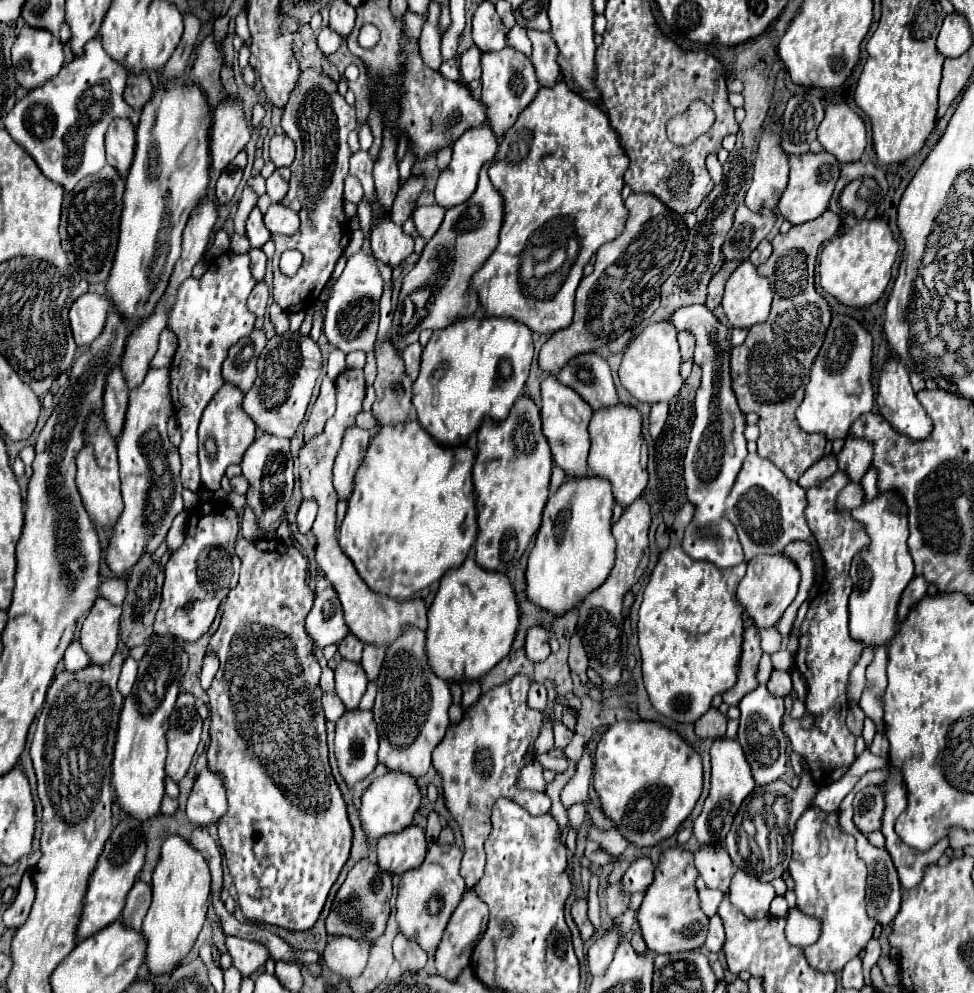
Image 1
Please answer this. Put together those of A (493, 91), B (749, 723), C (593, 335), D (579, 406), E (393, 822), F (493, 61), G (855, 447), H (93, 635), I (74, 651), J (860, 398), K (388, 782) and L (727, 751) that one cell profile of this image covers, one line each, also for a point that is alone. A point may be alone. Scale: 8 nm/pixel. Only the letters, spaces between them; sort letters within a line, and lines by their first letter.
A F
B
C
D
E K
G
H
I
J
L

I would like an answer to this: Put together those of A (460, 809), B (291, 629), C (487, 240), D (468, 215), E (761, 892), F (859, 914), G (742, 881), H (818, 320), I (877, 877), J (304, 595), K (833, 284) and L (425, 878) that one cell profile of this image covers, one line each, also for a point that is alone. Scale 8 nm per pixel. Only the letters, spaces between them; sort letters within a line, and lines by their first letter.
A
B J
C D
E G
F
H
I
K
L

